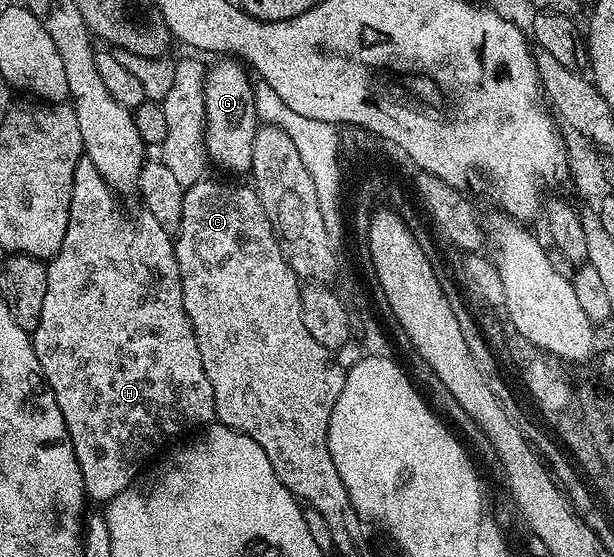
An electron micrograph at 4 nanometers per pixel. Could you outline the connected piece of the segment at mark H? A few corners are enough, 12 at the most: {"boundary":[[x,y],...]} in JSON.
{"boundary":[[82,156],[30,334],[83,491],[216,420],[172,236]]}

